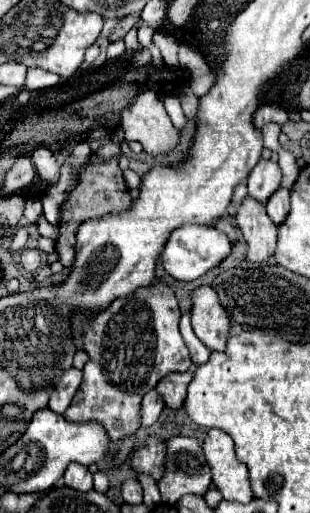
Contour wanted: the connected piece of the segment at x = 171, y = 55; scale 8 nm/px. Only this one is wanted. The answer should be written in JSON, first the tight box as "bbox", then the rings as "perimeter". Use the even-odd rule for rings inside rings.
{"bbox":[154,34,180,68],"perimeter":[[[154,34],[154,44],[160,48],[162,52],[162,58],[164,58],[164,64],[168,68],[180,68],[180,62],[178,62],[178,44],[176,40],[172,40],[170,36],[164,36],[164,34]]]}

